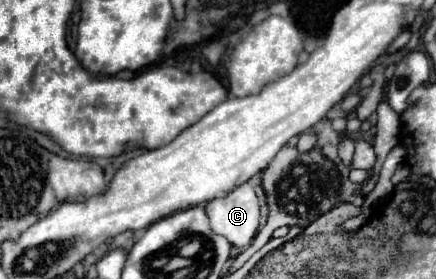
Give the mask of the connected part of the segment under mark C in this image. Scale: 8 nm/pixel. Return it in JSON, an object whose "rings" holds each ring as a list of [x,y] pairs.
{"rings":[[[245,182],[225,198],[207,202],[207,216],[213,232],[225,236],[233,246],[249,246],[257,234],[261,206],[255,188]]]}

